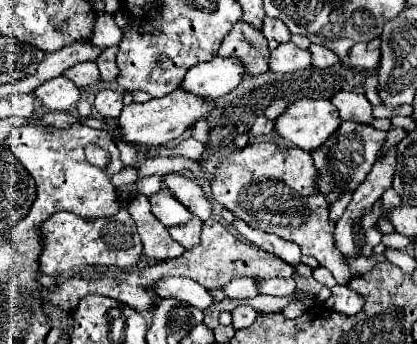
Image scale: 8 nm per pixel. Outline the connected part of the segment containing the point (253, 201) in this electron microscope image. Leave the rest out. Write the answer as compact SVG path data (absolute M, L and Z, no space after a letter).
M253 142L253 144L247 144L243 150L233 152L229 158L225 158L217 166L211 180L211 188L213 188L213 198L225 208L229 208L235 214L235 218L247 222L251 228L271 232L289 242L299 244L305 256L317 258L321 266L325 266L327 270L331 270L331 274L335 274L335 280L339 284L347 284L353 278L351 266L347 258L335 246L333 232L337 224L329 218L329 202L319 192L317 178L319 178L319 170L315 168L313 158L307 150L297 146L281 146L275 142Z

